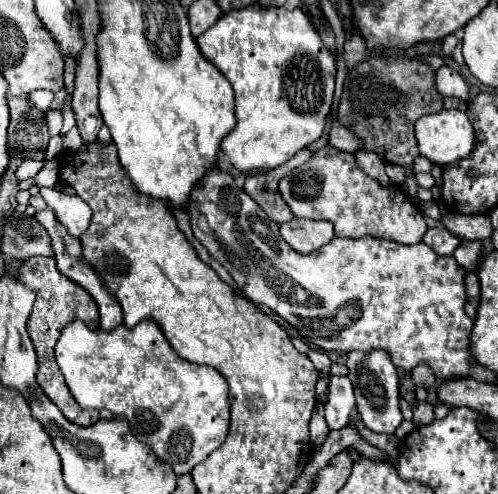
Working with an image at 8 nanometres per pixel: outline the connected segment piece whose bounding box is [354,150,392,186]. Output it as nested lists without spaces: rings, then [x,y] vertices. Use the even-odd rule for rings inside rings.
[[[358,150],[358,152],[354,152],[354,158],[356,158],[356,166],[360,170],[364,170],[368,176],[372,176],[374,180],[380,180],[380,184],[384,184],[384,186],[392,184],[384,172],[384,162],[380,160],[380,156],[376,156],[374,152]]]

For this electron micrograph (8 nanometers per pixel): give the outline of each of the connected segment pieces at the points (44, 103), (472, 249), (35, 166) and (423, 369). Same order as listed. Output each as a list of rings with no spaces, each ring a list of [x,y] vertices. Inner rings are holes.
[[[36,90],[36,92],[32,92],[32,94],[28,96],[28,104],[30,104],[32,108],[40,108],[40,112],[44,112],[44,110],[48,110],[48,108],[50,108],[52,98],[54,98],[54,94],[52,94],[52,92]]]
[[[464,240],[464,242],[454,250],[452,256],[456,258],[458,264],[462,264],[462,268],[470,268],[470,270],[472,270],[472,266],[476,266],[476,262],[478,262],[478,258],[480,258],[480,250],[482,250],[482,242],[478,242],[478,240],[468,242],[468,240]]]
[[[42,160],[40,162],[24,162],[24,164],[20,164],[20,168],[16,168],[16,178],[18,180],[28,180],[28,178],[36,176],[42,166],[44,166]]]
[[[416,366],[412,372],[410,372],[410,378],[412,378],[412,382],[414,382],[414,386],[422,386],[422,388],[430,388],[430,386],[434,386],[434,382],[436,382],[436,378],[434,378],[434,374],[432,374],[432,370],[428,368],[428,366]]]

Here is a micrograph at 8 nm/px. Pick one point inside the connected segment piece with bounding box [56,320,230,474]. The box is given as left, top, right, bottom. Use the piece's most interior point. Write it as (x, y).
(180, 409)

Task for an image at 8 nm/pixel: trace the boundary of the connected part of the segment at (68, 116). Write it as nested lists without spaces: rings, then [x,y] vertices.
[[[66,97],[64,100],[64,104],[62,106],[62,114],[63,114],[62,136],[64,136],[64,134],[66,134],[66,132],[68,132],[70,128],[72,128],[72,126],[76,125],[71,101],[68,100],[68,97]]]

